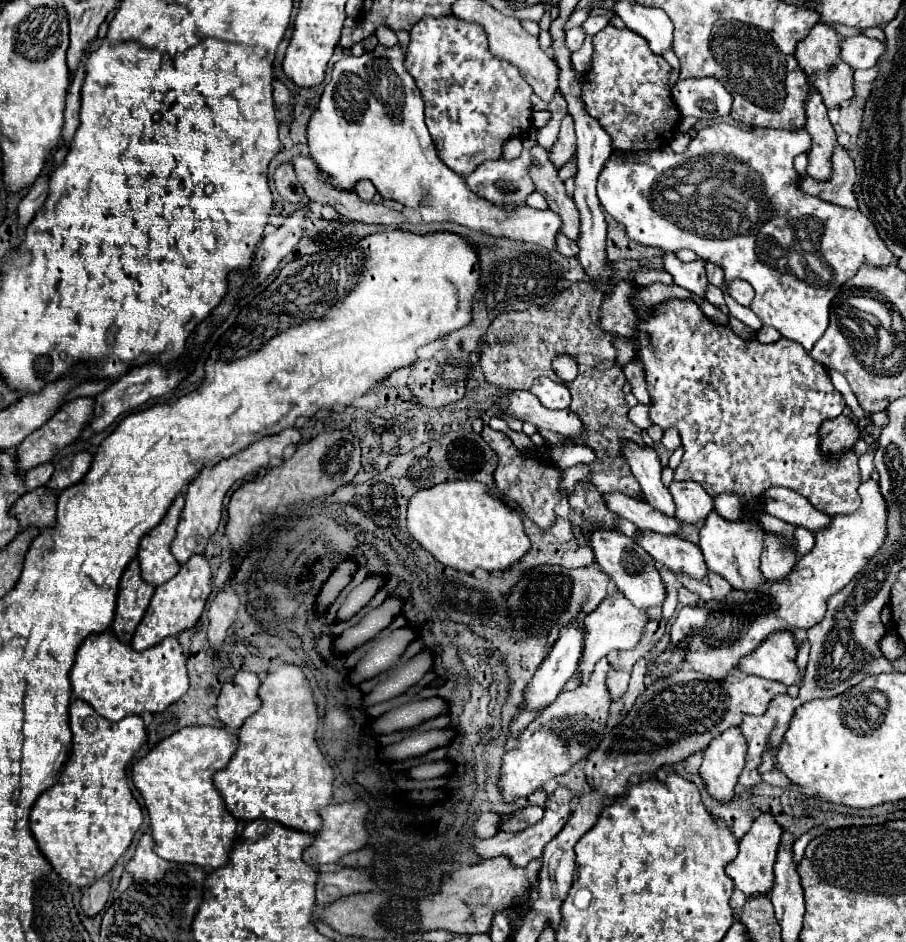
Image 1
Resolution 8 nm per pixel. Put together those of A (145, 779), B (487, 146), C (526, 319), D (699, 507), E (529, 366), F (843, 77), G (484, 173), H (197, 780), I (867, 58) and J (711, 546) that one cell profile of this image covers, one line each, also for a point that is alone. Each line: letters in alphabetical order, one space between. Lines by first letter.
A H
B
C E
D
F
G
I
J

